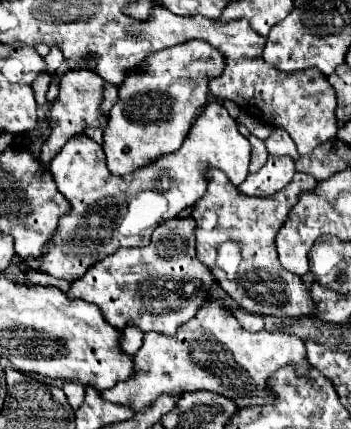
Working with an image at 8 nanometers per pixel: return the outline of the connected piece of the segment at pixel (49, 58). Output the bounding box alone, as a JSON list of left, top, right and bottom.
[46,45,64,71]

